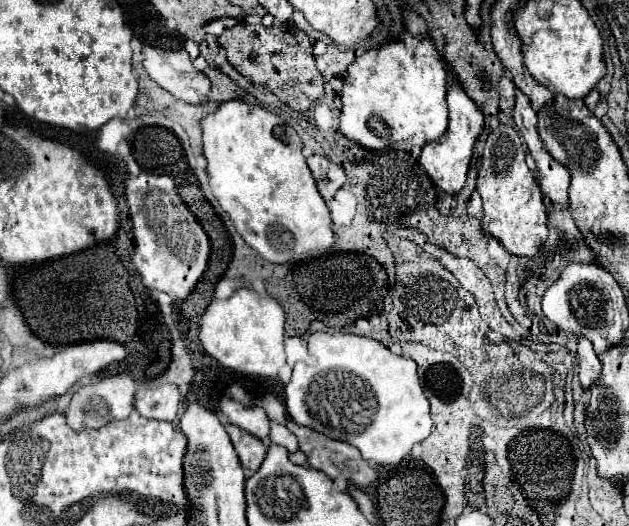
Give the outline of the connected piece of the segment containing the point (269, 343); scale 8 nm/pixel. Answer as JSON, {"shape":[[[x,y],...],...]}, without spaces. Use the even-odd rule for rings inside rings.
{"shape":[[[242,287],[238,289],[232,297],[228,299],[214,299],[202,319],[200,319],[200,341],[206,349],[208,355],[212,355],[220,365],[242,373],[242,375],[256,375],[256,377],[276,377],[276,373],[280,371],[280,367],[286,363],[286,355],[284,355],[284,309],[280,307],[280,303],[268,295],[258,295],[256,291]]]}

